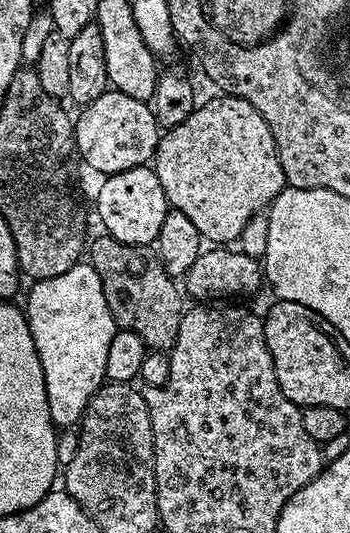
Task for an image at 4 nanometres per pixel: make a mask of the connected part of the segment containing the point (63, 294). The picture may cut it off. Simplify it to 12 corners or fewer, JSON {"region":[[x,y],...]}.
{"region":[[91,263],[24,311],[51,420],[75,427],[118,327]]}

